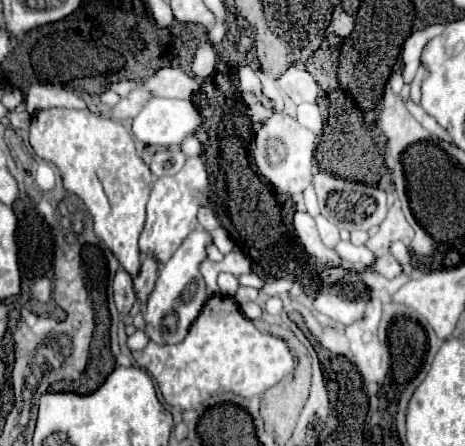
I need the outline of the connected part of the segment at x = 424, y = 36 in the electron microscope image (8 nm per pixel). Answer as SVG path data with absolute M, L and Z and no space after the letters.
M435 24L425 28L425 31L413 31L411 37L405 41L403 45L403 63L405 63L405 69L403 69L403 79L407 85L413 83L413 77L417 73L417 67L419 67L419 55L421 55L421 49L423 45L432 39L433 37L440 35L446 28L446 24Z

